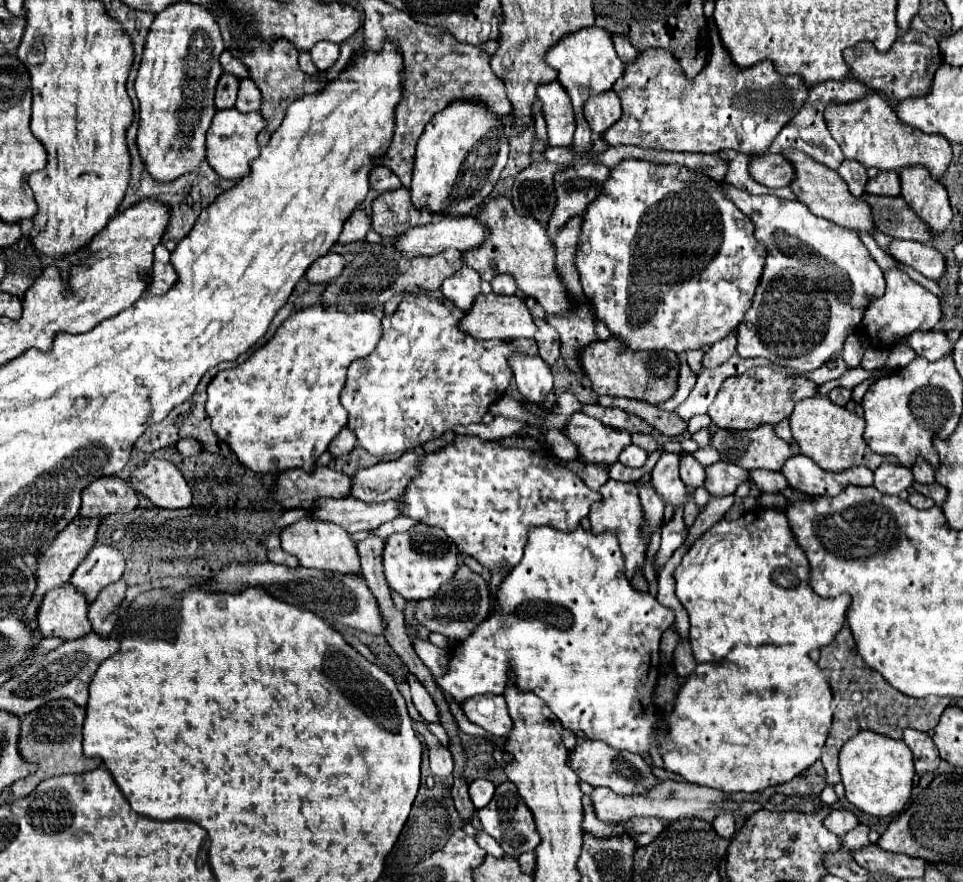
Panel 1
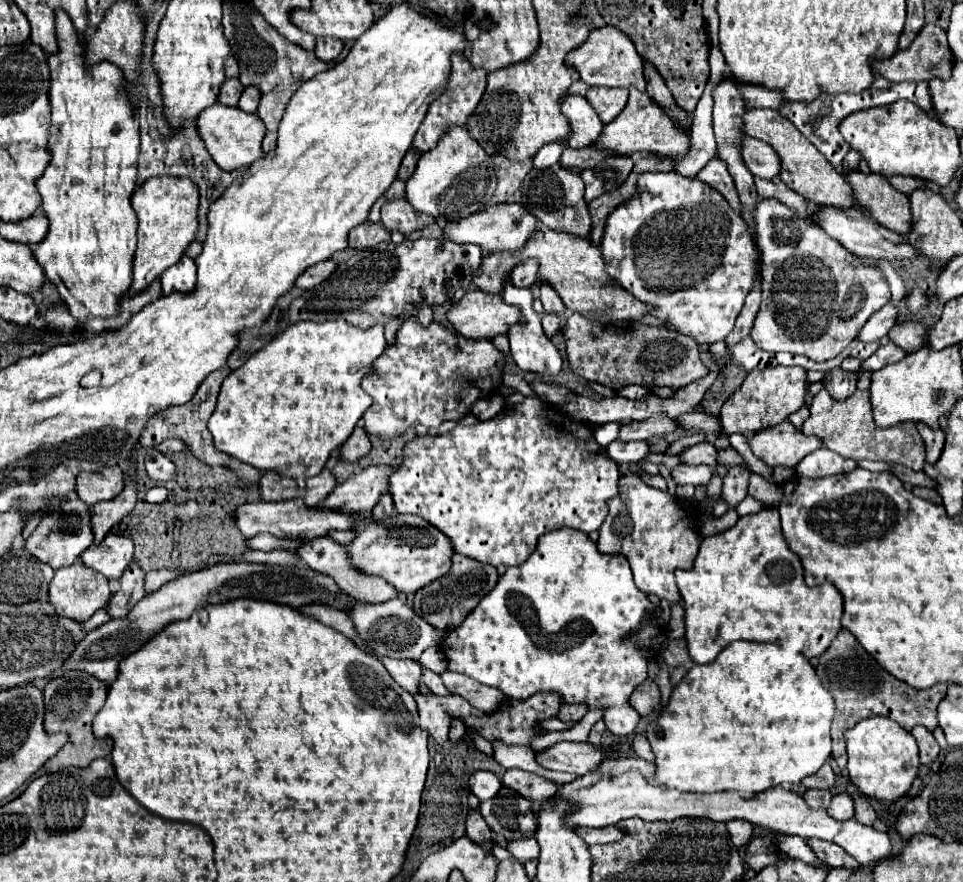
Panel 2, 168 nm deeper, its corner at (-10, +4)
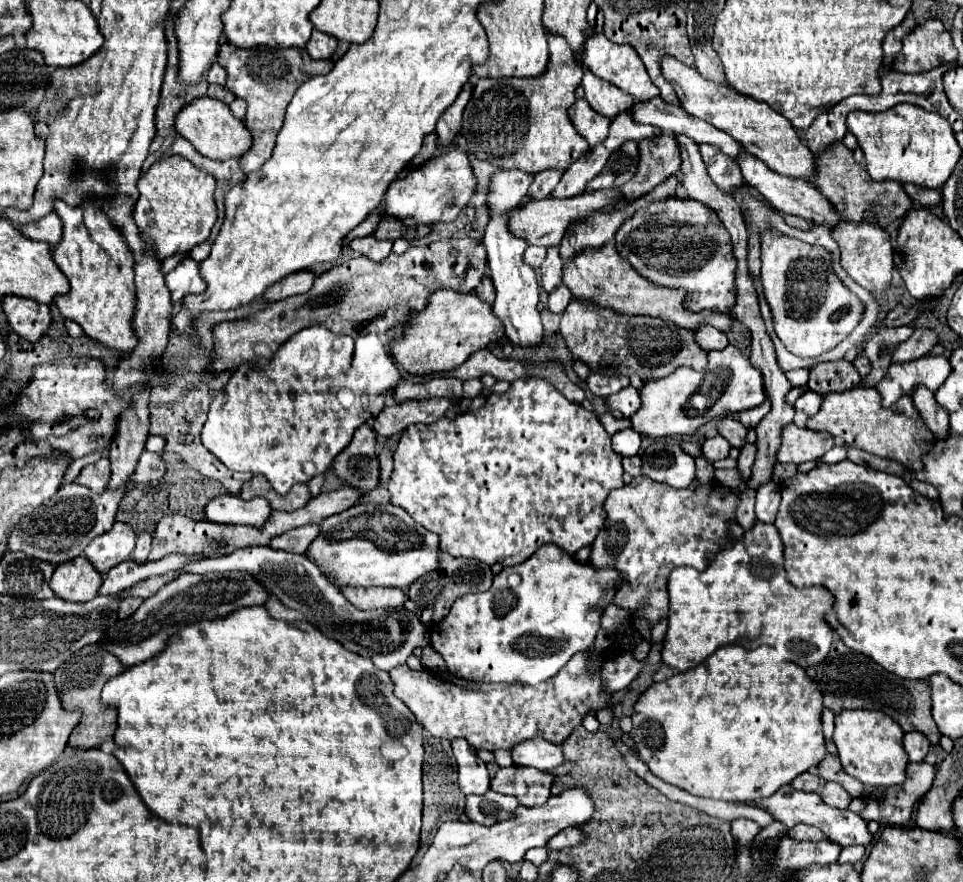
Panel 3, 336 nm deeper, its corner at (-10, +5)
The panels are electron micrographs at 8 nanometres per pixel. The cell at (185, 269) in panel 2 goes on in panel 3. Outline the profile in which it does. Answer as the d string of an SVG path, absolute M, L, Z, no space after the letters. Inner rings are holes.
M186 257L180 261L168 275L166 275L166 285L172 293L172 303L180 305L186 295L196 295L206 289L206 283L200 275L200 265Z

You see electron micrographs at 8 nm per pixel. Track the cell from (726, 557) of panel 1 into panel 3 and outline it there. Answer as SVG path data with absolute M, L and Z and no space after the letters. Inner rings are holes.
M756 521L754 529L744 535L744 541L734 541L732 549L720 551L706 571L674 568L668 581L668 595L670 609L662 661L672 669L688 671L718 647L740 645L743 637L758 637L762 643L759 647L772 648L778 661L796 663L804 669L822 663L830 651L832 629L824 621L824 613L836 605L836 597L822 587L792 587L788 583L784 545L774 525Z

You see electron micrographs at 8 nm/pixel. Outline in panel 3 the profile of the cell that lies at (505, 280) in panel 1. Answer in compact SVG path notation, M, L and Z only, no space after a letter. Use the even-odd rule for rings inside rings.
M530 245L530 247L526 249L526 253L524 253L524 261L526 261L528 265L532 265L534 269L538 269L538 267L542 265L544 257L546 257L546 249L534 247L534 245Z

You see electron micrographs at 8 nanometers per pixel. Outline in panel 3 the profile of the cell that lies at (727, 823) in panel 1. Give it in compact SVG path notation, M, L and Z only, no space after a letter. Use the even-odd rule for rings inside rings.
M734 819L732 821L732 837L736 837L742 845L748 845L758 835L760 825L752 819Z

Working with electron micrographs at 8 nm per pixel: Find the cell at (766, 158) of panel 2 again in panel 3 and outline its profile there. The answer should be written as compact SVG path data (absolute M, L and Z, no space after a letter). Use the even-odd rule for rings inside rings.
M654 97L644 103L638 101L628 109L628 113L630 113L630 117L634 117L634 121L638 121L642 125L660 127L664 133L678 133L678 135L694 137L694 141L714 145L734 159L738 153L744 151L744 147L738 141L734 141L730 135L726 135L724 131L712 127L710 123L706 123L698 117L688 115L682 107L670 105L670 103L662 101L660 97Z

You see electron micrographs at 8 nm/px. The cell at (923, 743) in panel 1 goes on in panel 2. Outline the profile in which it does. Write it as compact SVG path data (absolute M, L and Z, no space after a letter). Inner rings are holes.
M914 726L912 736L916 738L918 748L920 748L920 764L926 764L926 766L932 764L932 762L938 758L940 750L942 750L940 744L934 740L932 732L926 730L924 726Z

